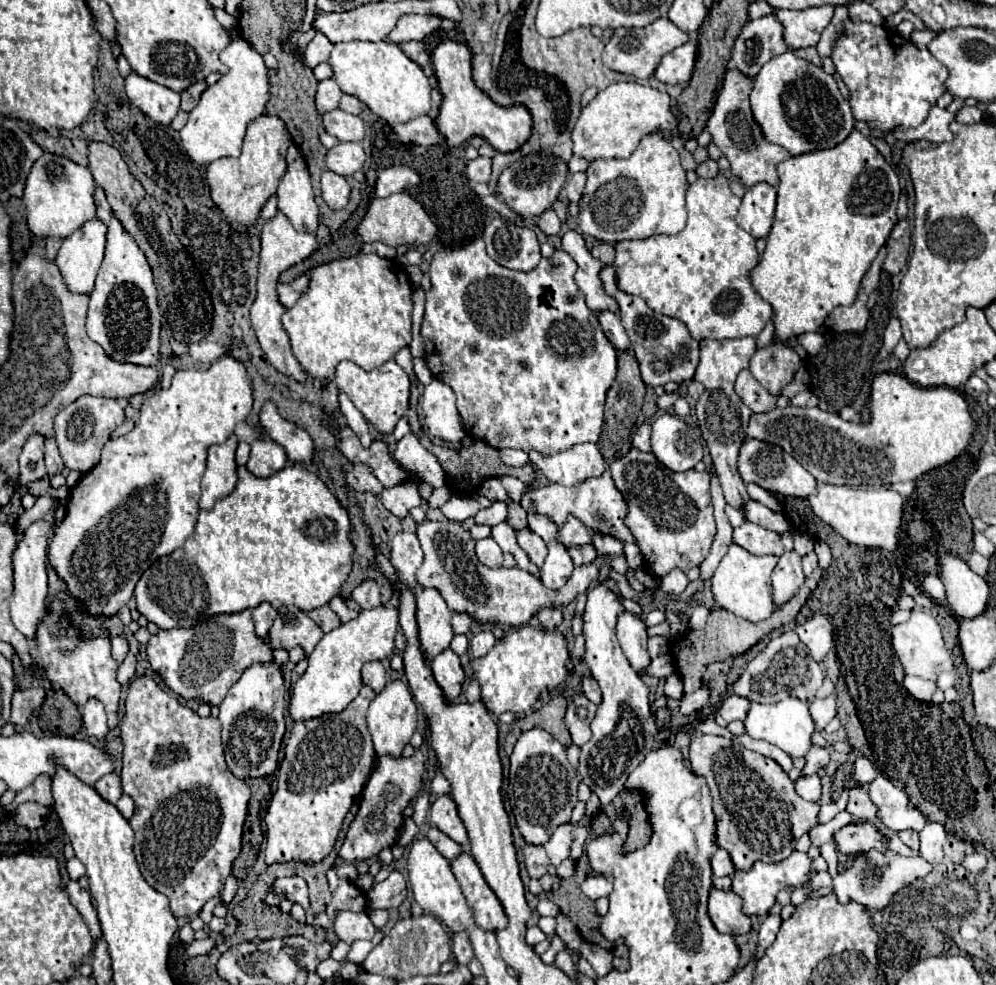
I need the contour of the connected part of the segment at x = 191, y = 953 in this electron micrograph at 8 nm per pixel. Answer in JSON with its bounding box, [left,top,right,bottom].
[186,938,216,958]

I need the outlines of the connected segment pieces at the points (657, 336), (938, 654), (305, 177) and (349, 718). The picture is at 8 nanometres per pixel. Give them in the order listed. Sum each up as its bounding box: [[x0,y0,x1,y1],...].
[[600,266,698,388],[892,610,954,680],[276,158,320,232],[262,686,376,864]]

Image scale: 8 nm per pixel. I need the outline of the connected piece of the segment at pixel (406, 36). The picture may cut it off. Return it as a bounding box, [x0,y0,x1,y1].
[388,14,440,44]

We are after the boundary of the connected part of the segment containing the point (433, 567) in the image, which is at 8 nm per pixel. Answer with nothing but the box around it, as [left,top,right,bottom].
[416,520,606,626]

